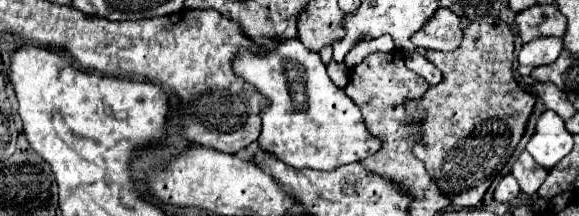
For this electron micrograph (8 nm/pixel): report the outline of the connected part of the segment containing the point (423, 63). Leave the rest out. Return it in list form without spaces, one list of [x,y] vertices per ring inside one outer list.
[[[417,52],[405,56],[405,64],[407,64],[407,68],[411,68],[411,70],[417,72],[419,76],[423,76],[423,78],[425,78],[429,84],[433,84],[433,86],[439,84],[439,80],[443,80],[439,68],[435,68],[427,58],[423,58],[423,56],[417,54]]]

